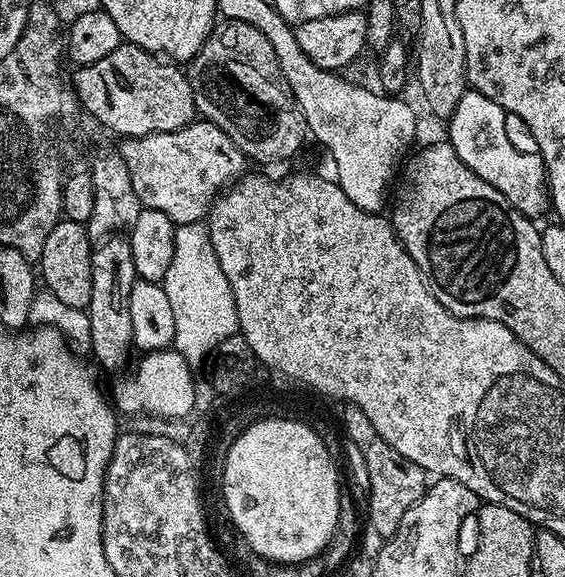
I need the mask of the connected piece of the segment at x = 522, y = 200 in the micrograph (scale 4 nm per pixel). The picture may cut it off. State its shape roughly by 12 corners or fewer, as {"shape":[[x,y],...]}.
{"shape":[[469,89],[449,142],[521,214],[548,214],[543,159],[501,105]]}

